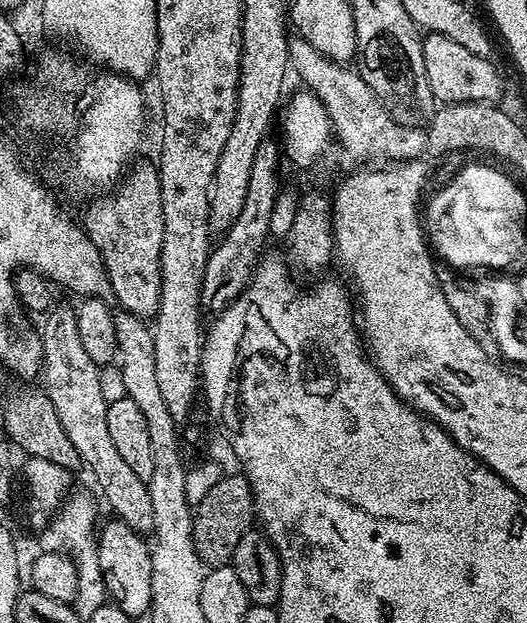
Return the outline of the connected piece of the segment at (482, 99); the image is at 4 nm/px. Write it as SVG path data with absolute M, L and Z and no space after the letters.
M436 31L424 34L422 40L425 77L429 79L433 97L440 104L495 103L498 100L498 95L503 91L503 79L491 59L469 53L469 49L457 45L457 41L449 41L449 37L441 37L441 33Z

